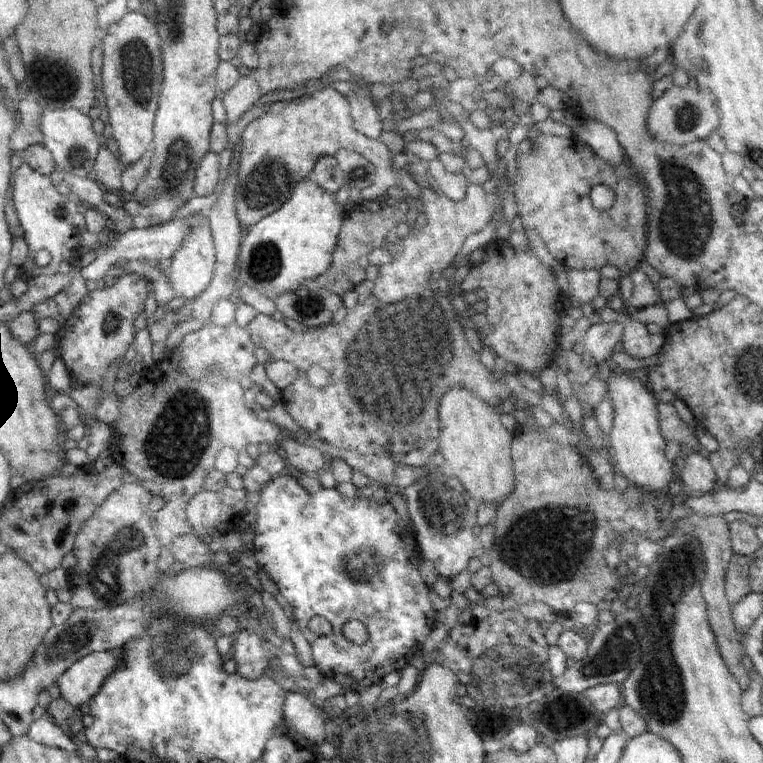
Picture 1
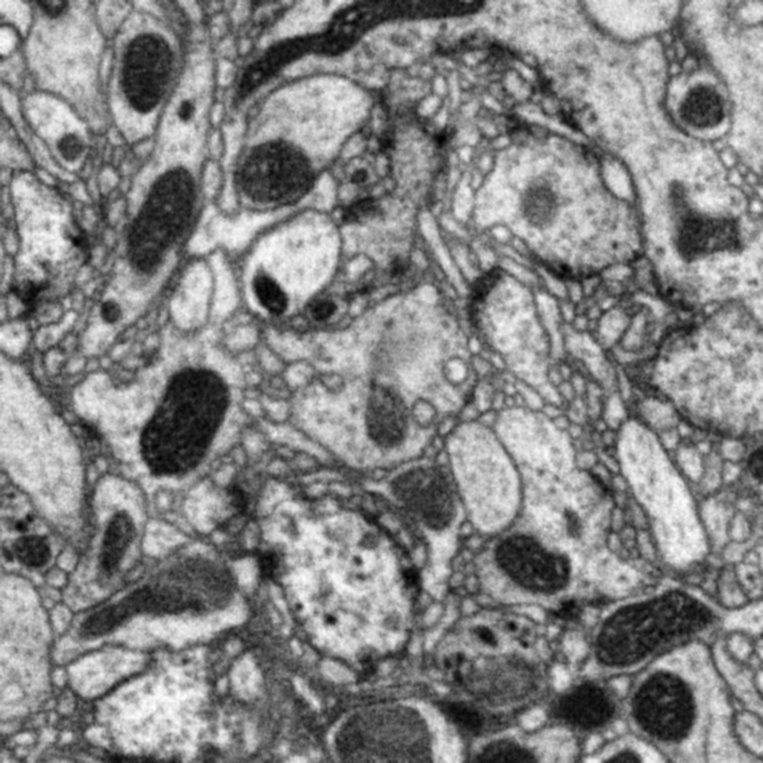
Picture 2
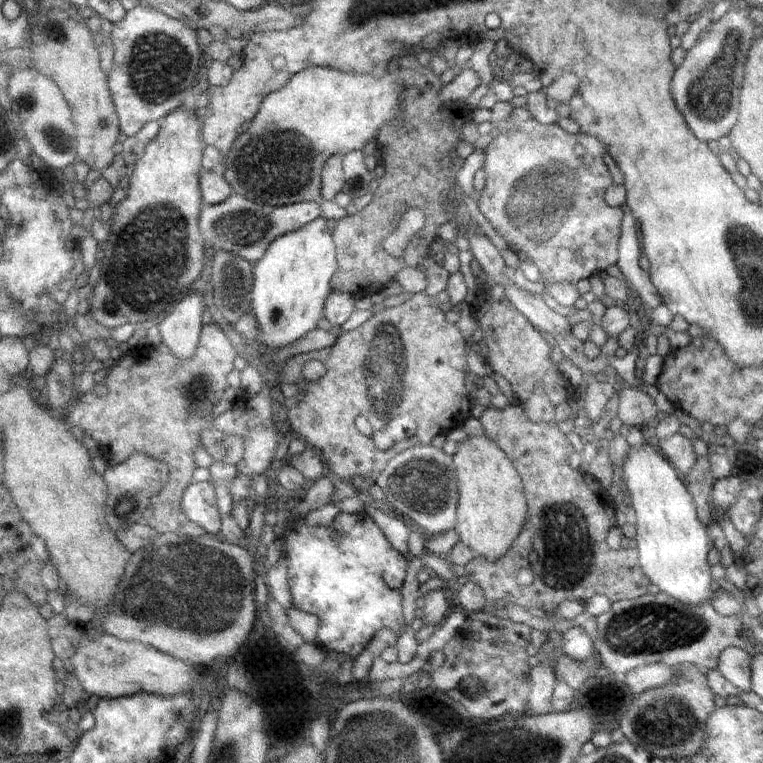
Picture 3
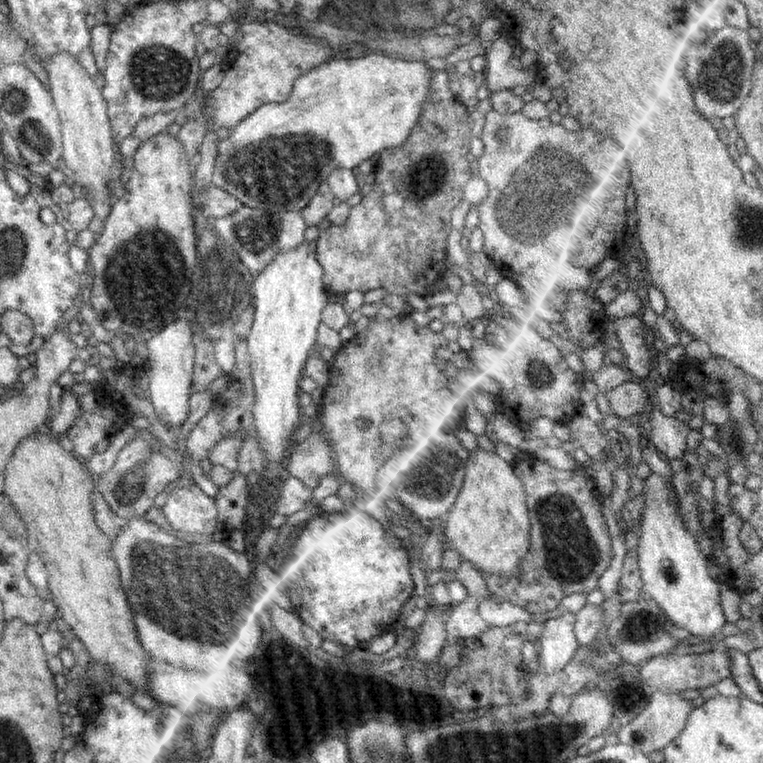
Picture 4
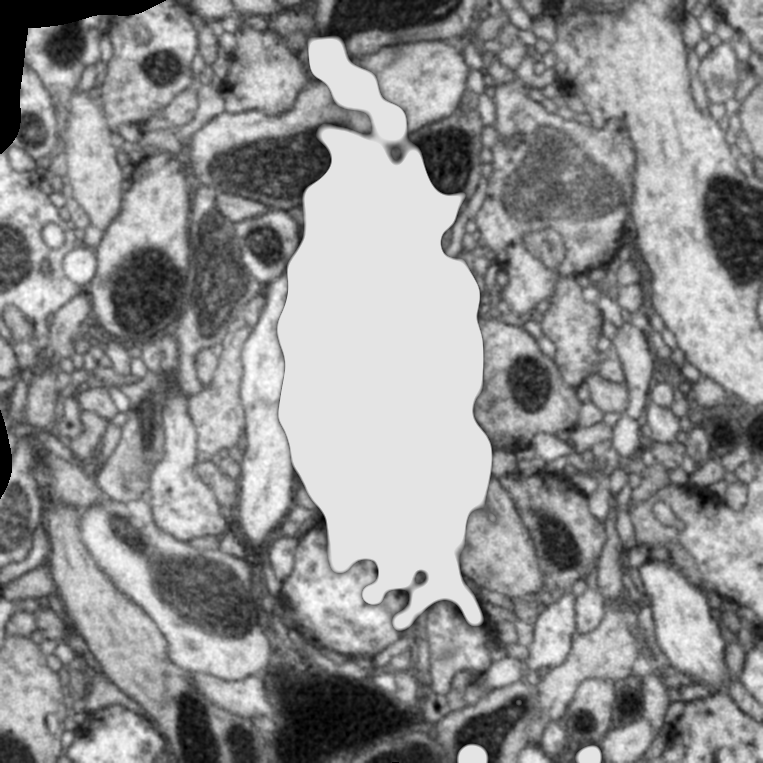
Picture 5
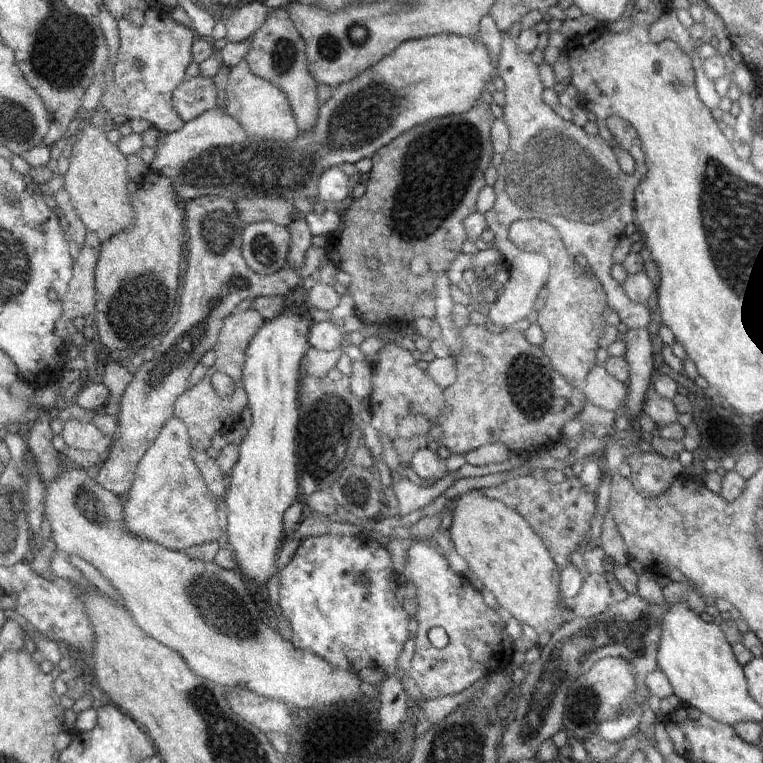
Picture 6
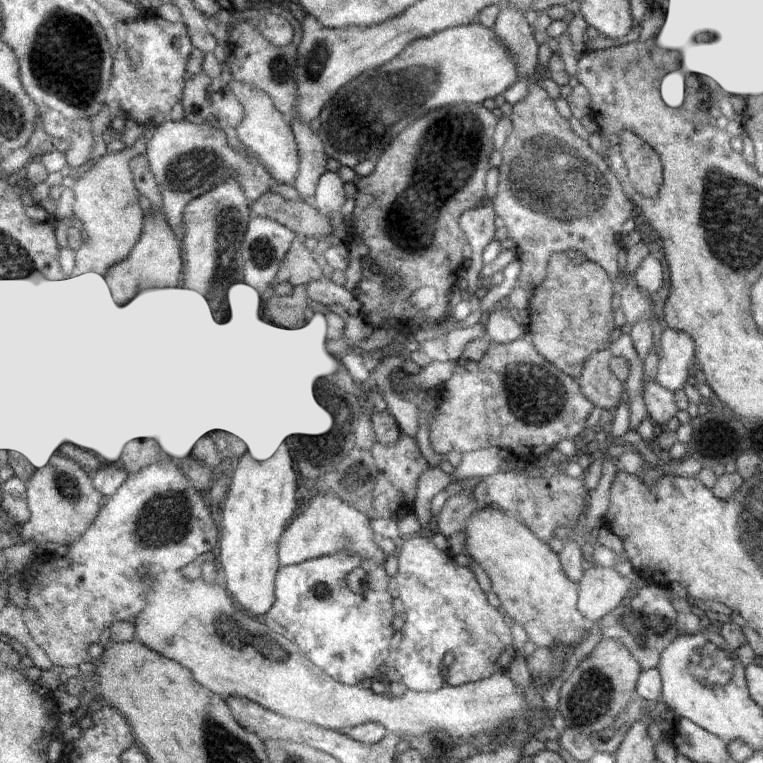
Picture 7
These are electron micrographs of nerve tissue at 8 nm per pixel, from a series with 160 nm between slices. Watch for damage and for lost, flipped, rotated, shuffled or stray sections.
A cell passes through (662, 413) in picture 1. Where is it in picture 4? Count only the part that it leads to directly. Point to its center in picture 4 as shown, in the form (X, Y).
(628, 399)

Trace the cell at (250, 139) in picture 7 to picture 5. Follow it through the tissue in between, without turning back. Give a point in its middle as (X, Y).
(264, 75)

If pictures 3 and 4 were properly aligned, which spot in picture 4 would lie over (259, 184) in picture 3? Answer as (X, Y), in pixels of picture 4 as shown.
(256, 189)

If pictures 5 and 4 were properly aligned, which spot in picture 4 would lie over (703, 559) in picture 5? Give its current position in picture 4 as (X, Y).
(706, 554)

